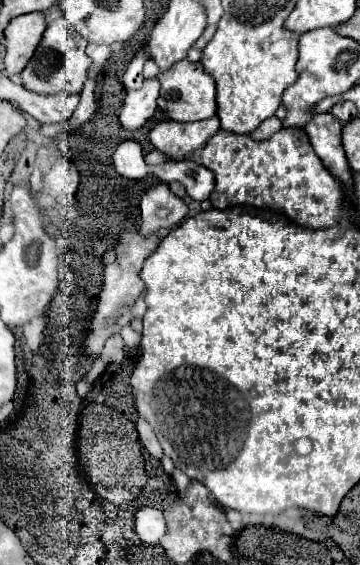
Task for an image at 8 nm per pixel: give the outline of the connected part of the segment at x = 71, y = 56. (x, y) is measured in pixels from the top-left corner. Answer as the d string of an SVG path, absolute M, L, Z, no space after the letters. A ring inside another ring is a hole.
M57 18L51 22L43 34L41 44L37 46L31 62L21 72L25 88L39 92L39 94L79 94L83 90L83 84L87 80L87 70L91 66L91 58L85 54L87 40L79 38L75 30L71 30L65 22L65 18Z

